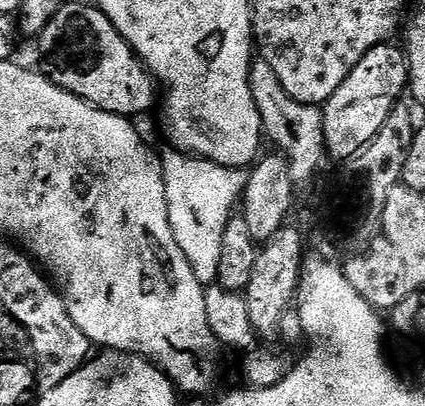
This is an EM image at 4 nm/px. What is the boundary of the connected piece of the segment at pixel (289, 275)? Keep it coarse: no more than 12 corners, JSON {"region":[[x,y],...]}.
{"region":[[289,225],[257,254],[244,299],[258,336],[296,298],[303,235]]}

